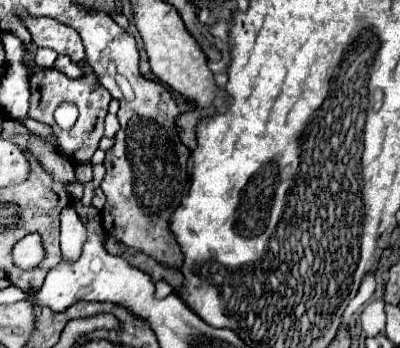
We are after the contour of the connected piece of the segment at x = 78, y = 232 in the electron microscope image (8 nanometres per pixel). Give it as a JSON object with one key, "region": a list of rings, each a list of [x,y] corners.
{"region":[[[69,205],[63,215],[61,215],[61,253],[63,253],[63,261],[77,261],[77,257],[81,255],[81,247],[87,239],[87,229],[85,223],[79,219],[79,215],[75,213],[73,205]]]}

